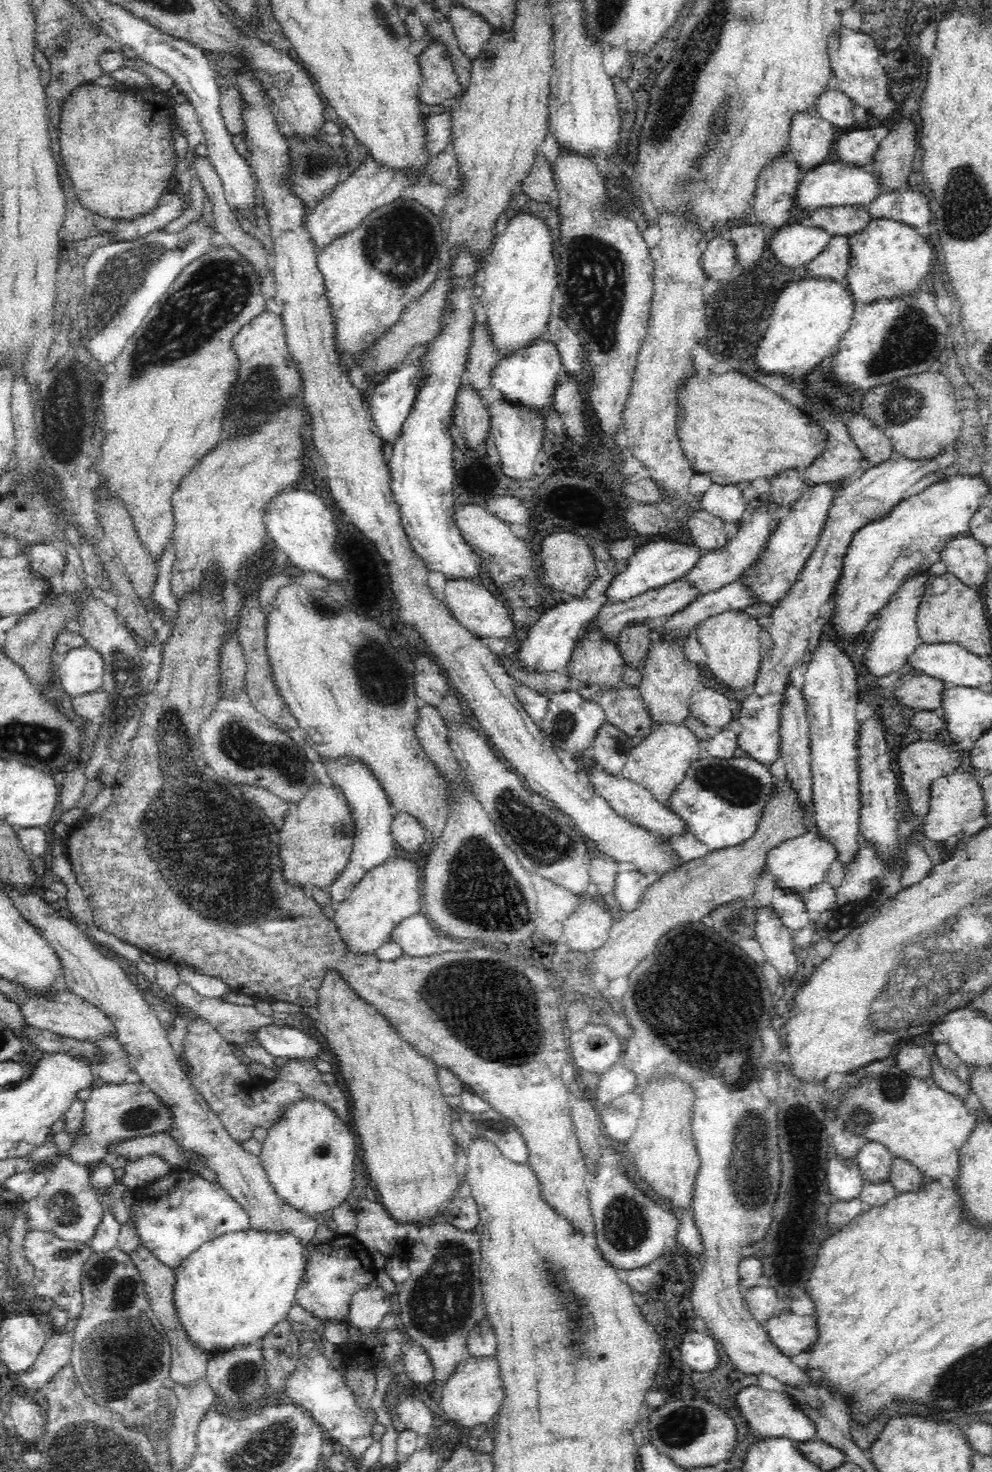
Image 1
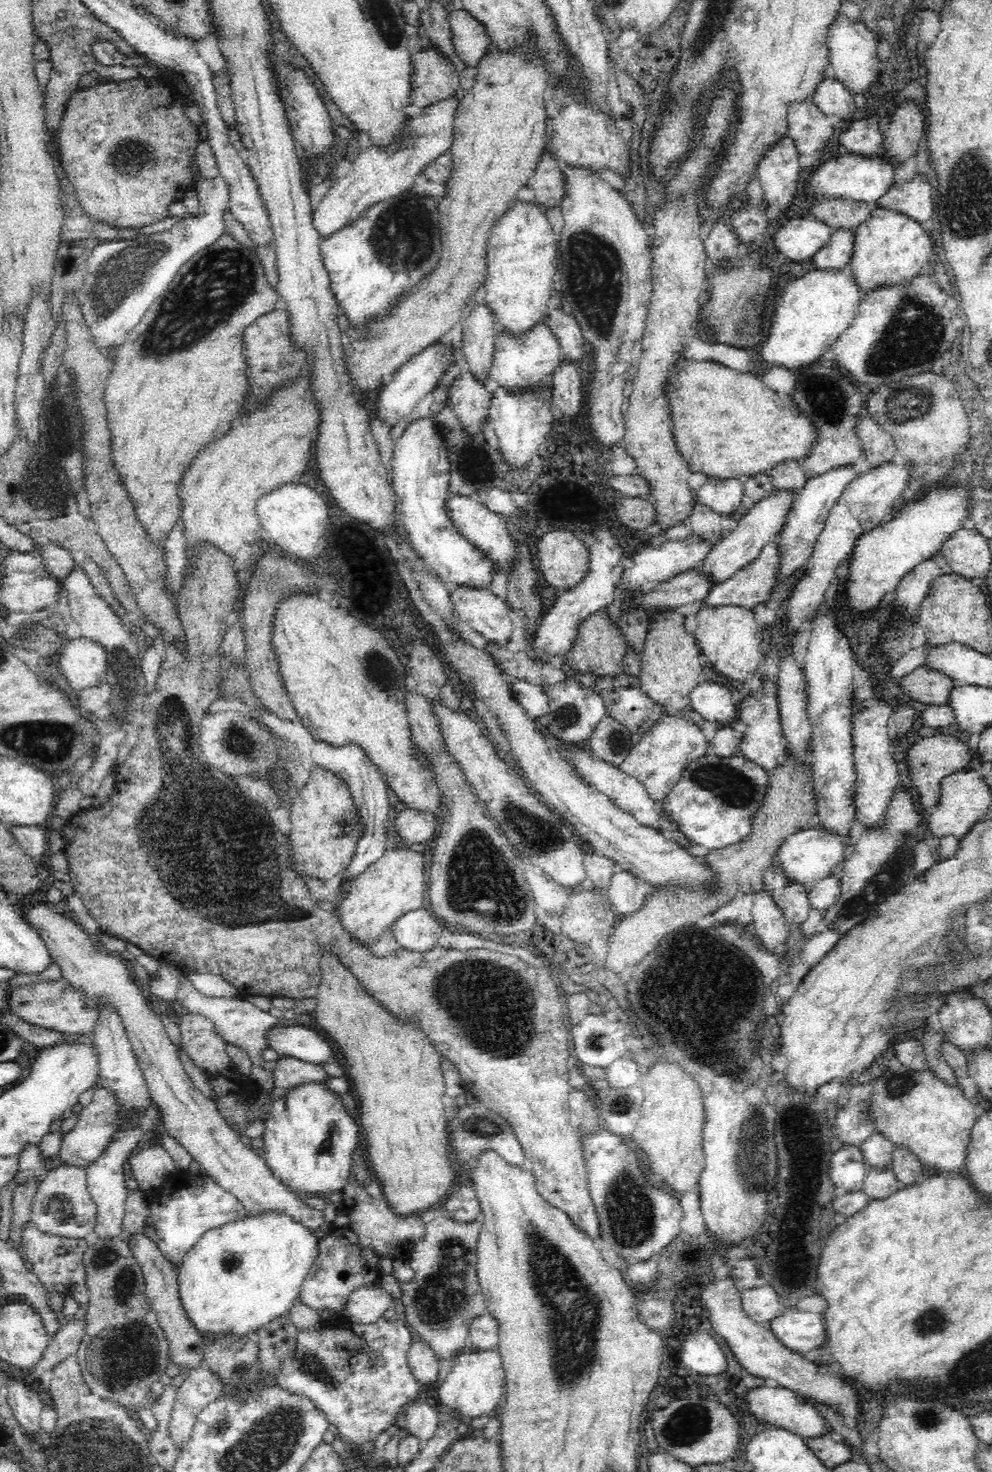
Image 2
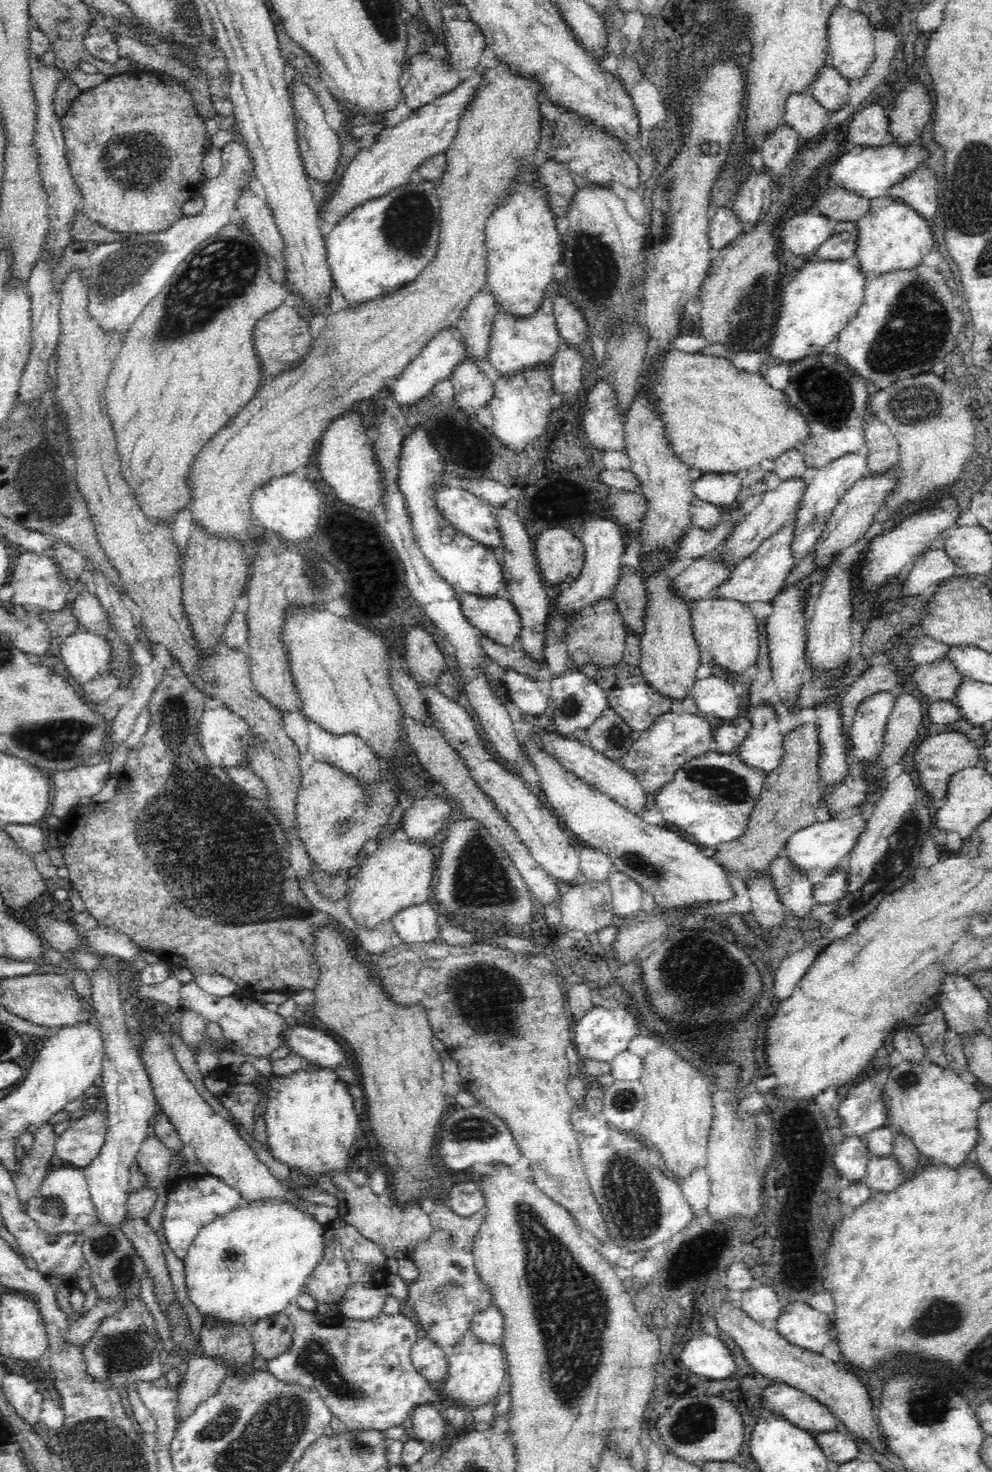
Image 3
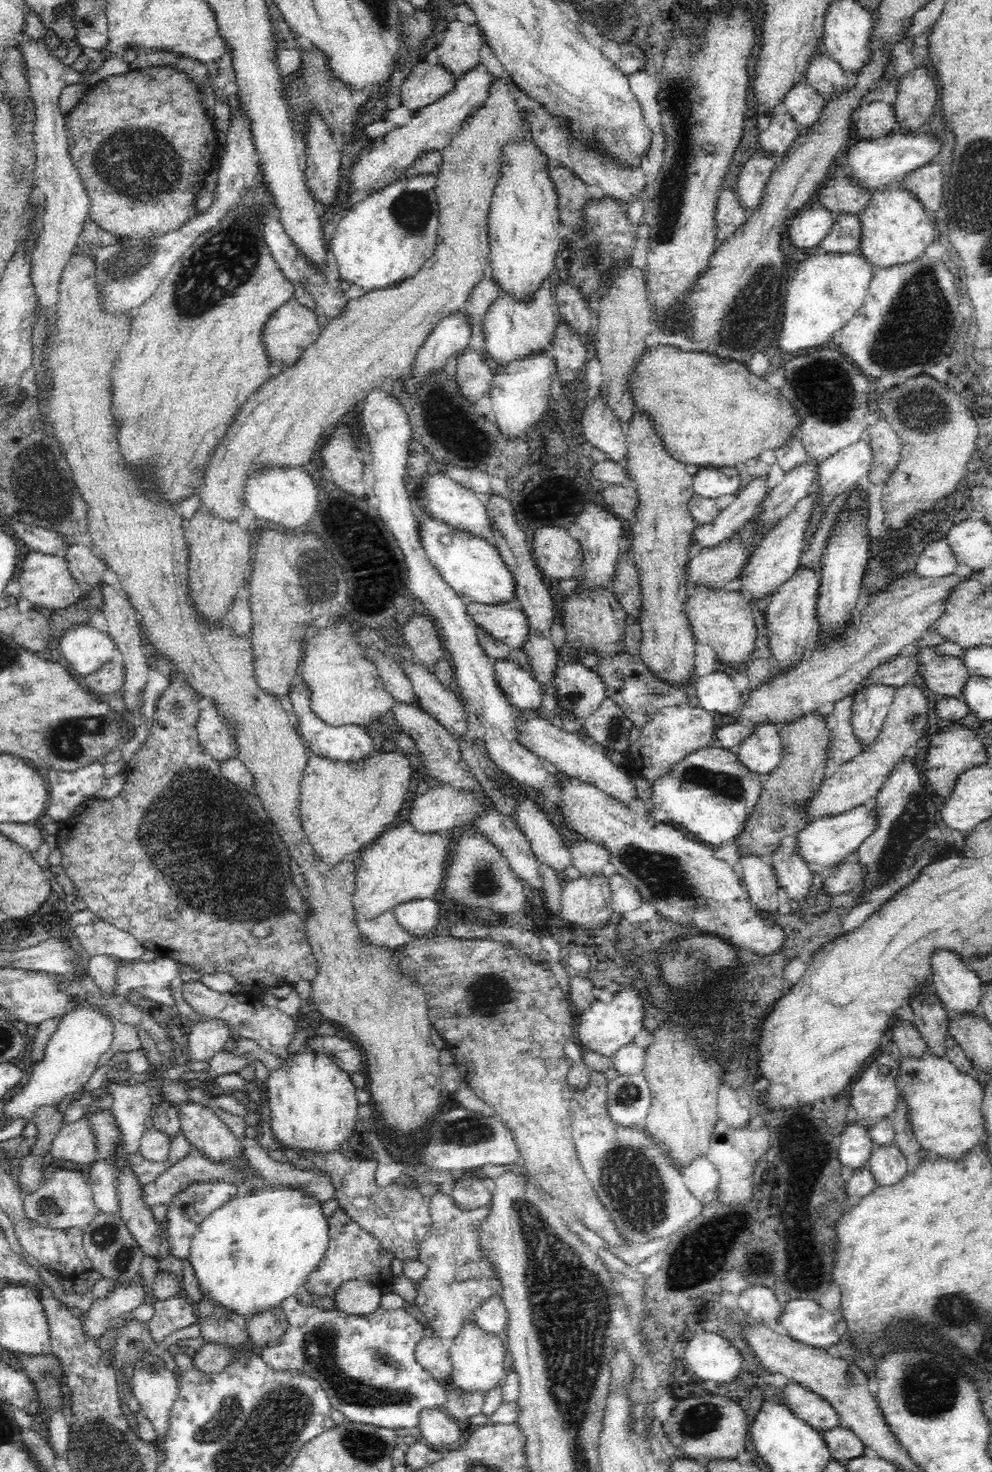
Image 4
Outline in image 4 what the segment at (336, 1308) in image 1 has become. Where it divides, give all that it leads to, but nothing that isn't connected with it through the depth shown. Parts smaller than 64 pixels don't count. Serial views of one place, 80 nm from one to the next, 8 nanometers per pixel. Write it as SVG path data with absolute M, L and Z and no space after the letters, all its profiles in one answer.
M338 1205L329 1216L330 1240L324 1258L308 1275L303 1290L318 1296L333 1296L338 1285L345 1280L363 1280L374 1284L382 1292L392 1293L392 1282L395 1274L392 1272L394 1253L381 1247L376 1237L362 1230L354 1218L344 1207Z

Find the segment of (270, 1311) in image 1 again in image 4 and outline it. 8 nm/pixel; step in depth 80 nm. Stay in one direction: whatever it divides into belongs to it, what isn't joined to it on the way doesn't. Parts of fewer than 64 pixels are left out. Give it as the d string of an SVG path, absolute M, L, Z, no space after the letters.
M266 1183L258 1188L241 1189L224 1202L224 1204L221 1204L208 1216L205 1216L194 1231L188 1258L193 1266L194 1276L196 1277L196 1282L198 1282L200 1294L202 1296L210 1295L212 1299L216 1299L216 1303L222 1303L222 1305L234 1309L234 1311L245 1317L251 1315L253 1312L263 1311L270 1307L280 1307L284 1298L303 1289L308 1275L319 1265L322 1258L324 1258L330 1240L329 1226L330 1221L325 1213L325 1204L320 1202L318 1196L314 1196L313 1192L308 1191L308 1189L294 1187L286 1183Z

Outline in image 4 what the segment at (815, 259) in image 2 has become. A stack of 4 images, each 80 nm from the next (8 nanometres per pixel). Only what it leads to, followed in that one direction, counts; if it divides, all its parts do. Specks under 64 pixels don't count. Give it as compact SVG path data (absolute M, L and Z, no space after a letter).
M835 212L834 226L822 240L824 252L848 252L860 246L862 219L858 213Z

